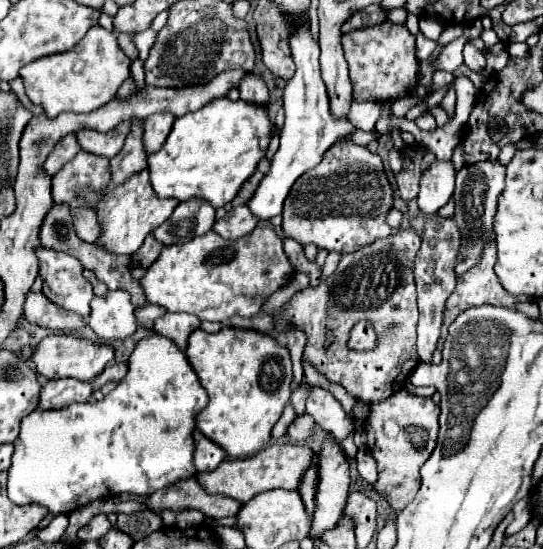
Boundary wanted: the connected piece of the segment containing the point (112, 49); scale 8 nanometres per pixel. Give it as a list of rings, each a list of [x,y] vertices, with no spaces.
[[[95,25],[87,31],[83,41],[75,45],[75,49],[39,57],[21,67],[19,75],[25,83],[27,97],[33,103],[43,105],[47,117],[57,117],[63,111],[91,113],[101,105],[109,103],[117,95],[121,83],[129,79],[129,65],[131,59],[119,47],[115,33]]]

